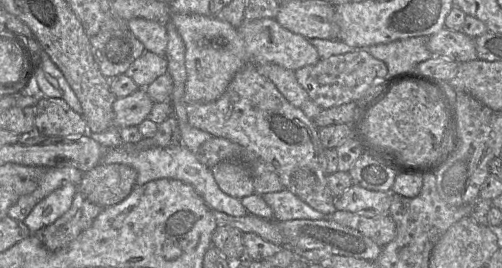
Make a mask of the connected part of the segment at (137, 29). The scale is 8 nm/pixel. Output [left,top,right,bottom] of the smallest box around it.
[127,18,167,56]

